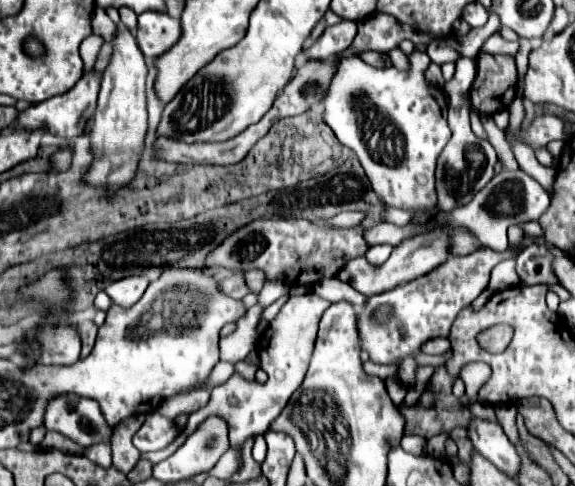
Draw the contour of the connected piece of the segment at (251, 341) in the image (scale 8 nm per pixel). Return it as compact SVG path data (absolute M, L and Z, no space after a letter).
M261 306L249 308L249 314L243 316L241 322L237 322L237 330L231 336L221 338L221 342L219 342L219 346L221 346L221 360L231 362L231 364L247 360L247 362L251 362L260 368L258 354L256 351L251 352L251 350L255 350L255 346L257 346L259 334L255 332L255 326L261 320L263 310L265 308L261 308Z

